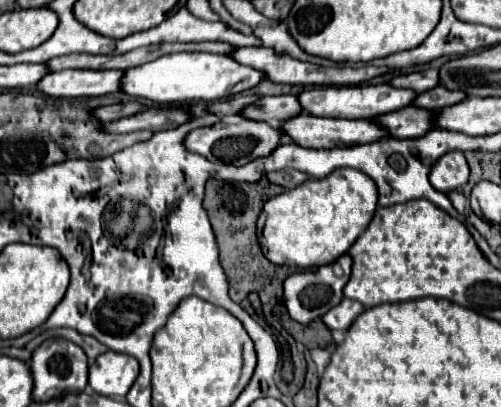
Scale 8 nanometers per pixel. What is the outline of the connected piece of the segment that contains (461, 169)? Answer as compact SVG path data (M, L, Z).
M448 151L434 163L434 167L430 171L430 183L434 189L448 193L452 189L466 185L468 175L470 175L470 169L468 169L468 161L466 161L464 153Z

